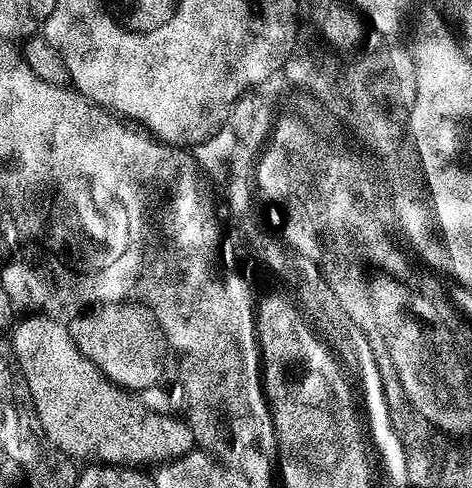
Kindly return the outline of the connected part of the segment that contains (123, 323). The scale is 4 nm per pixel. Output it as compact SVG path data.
M126 304L102 306L100 309L76 317L68 324L67 330L83 357L89 358L111 384L119 386L122 390L141 391L159 379L159 359L155 356L150 342L153 331L146 314L136 306Z

